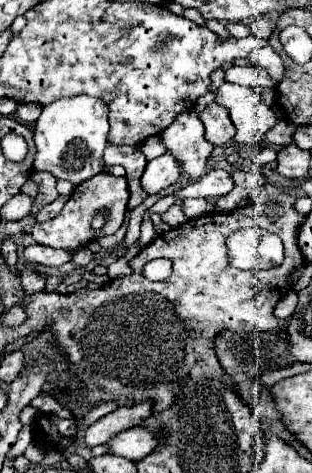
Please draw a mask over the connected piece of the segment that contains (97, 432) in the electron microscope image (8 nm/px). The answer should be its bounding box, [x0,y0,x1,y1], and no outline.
[84,400,152,448]

